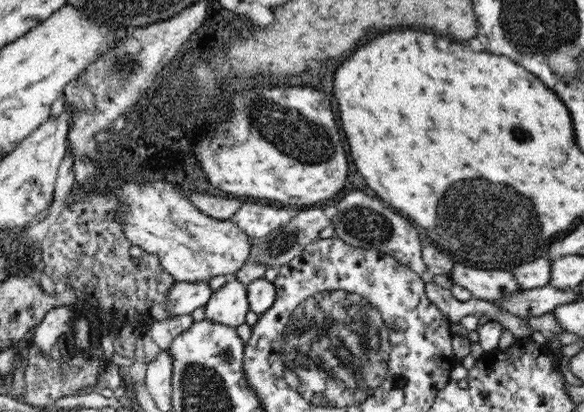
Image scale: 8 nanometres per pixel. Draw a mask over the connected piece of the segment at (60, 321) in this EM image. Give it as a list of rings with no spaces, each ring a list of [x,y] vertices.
[[[68,306],[52,307],[42,323],[40,323],[36,332],[30,340],[36,344],[40,352],[47,358],[51,359],[51,349],[56,344],[57,339],[64,333],[69,332],[72,325],[73,311]]]

